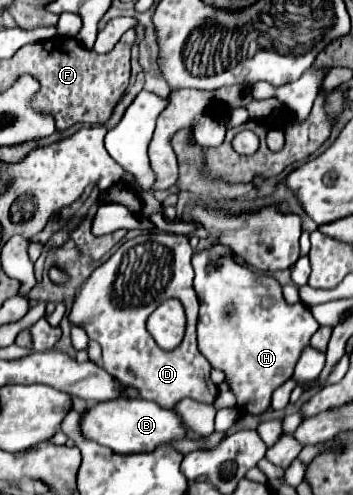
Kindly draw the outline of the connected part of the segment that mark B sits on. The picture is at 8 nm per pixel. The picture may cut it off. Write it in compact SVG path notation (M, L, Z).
M113 398L97 402L85 410L85 414L79 420L79 428L83 438L107 446L119 454L147 452L159 444L167 444L171 440L185 436L185 426L173 410L161 408L155 402L143 398Z

